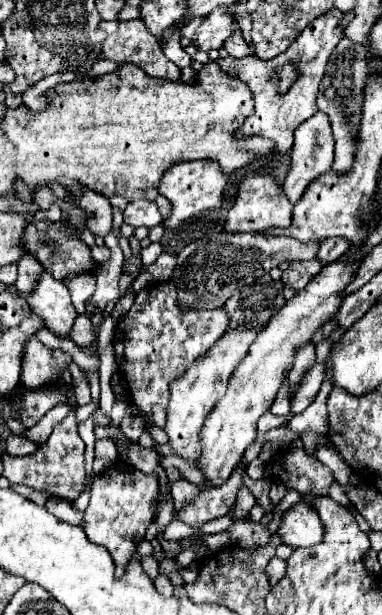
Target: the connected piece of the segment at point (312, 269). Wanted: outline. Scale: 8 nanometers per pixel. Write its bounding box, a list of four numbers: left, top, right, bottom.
[282,258,322,292]

